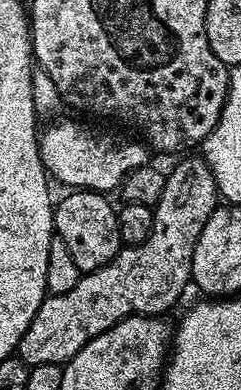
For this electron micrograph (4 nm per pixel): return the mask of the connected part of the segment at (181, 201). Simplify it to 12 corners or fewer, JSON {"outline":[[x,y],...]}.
{"outline":[[205,159],[166,171],[152,233],[68,293],[18,342],[65,365],[129,315],[165,316],[191,286],[219,203]]}

